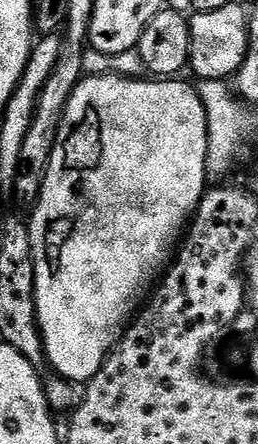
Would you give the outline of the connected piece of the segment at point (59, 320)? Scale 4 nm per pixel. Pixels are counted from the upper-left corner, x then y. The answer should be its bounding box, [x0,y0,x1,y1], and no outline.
[28,74,209,384]

